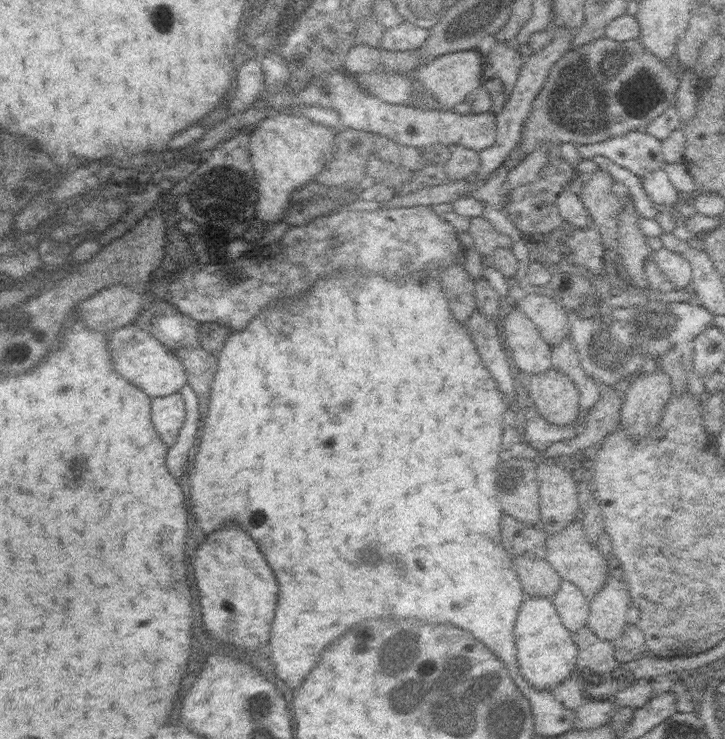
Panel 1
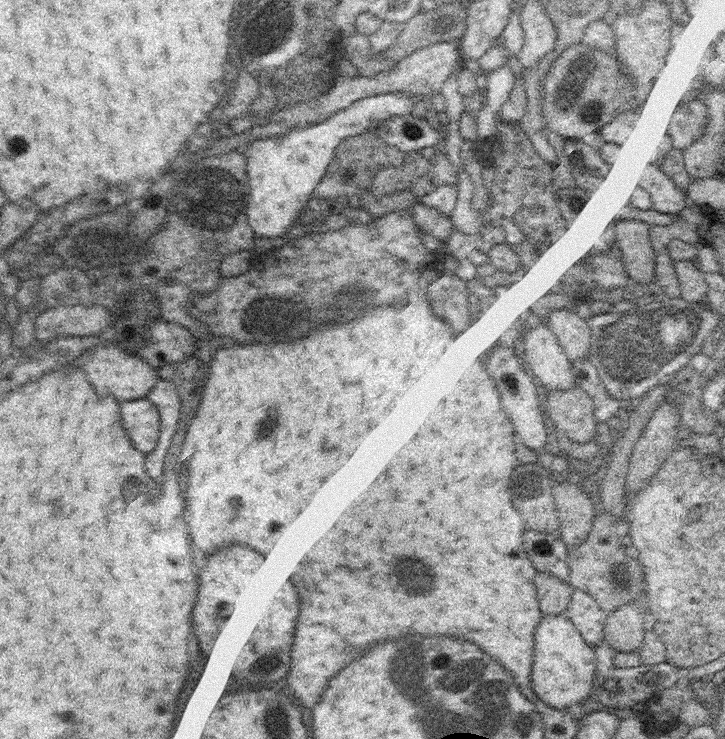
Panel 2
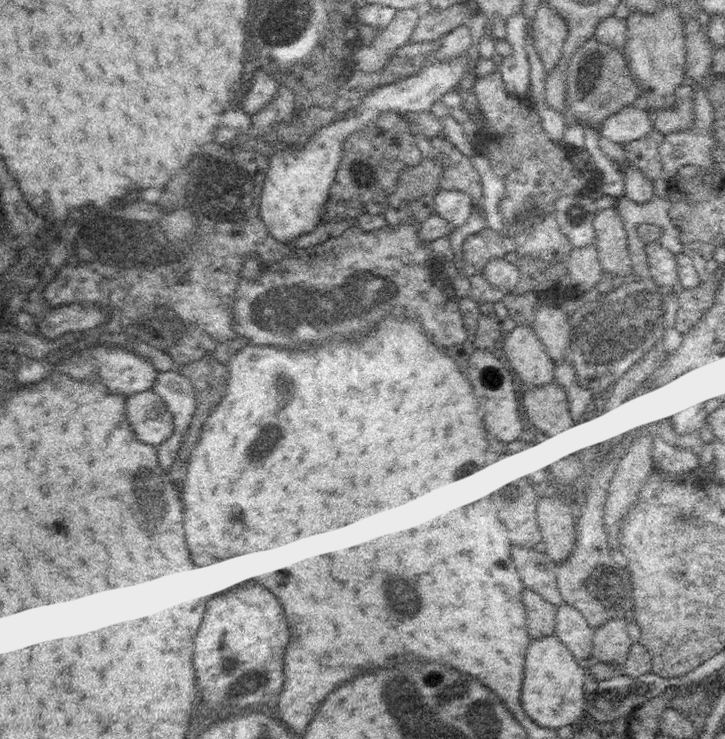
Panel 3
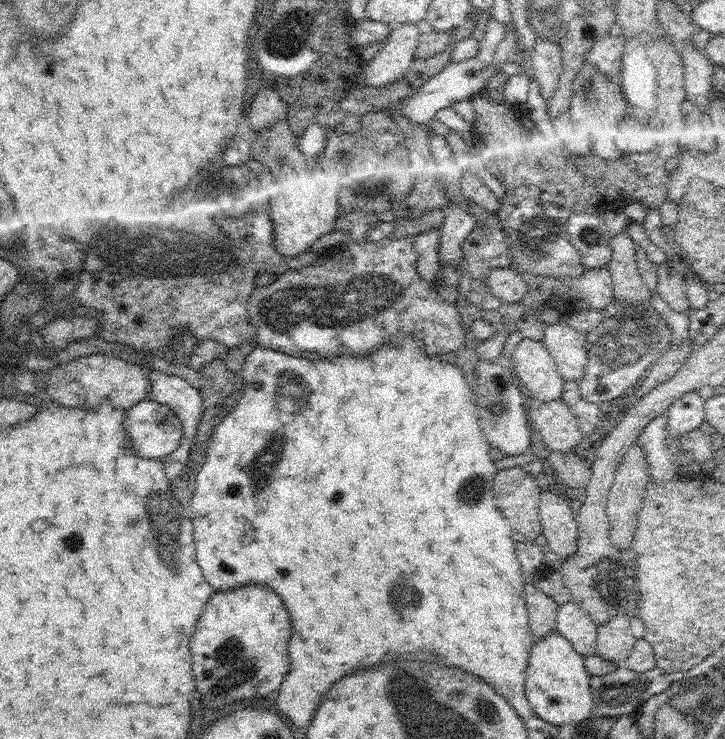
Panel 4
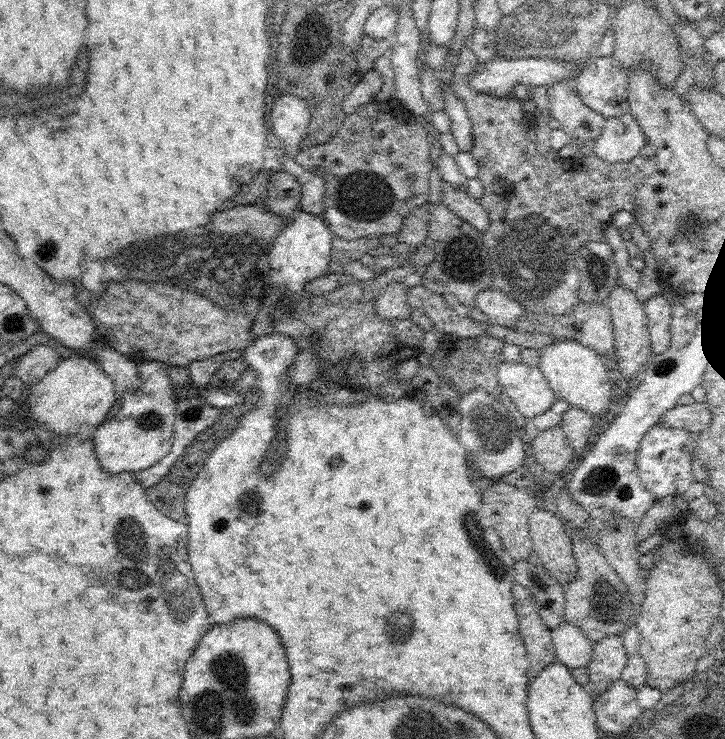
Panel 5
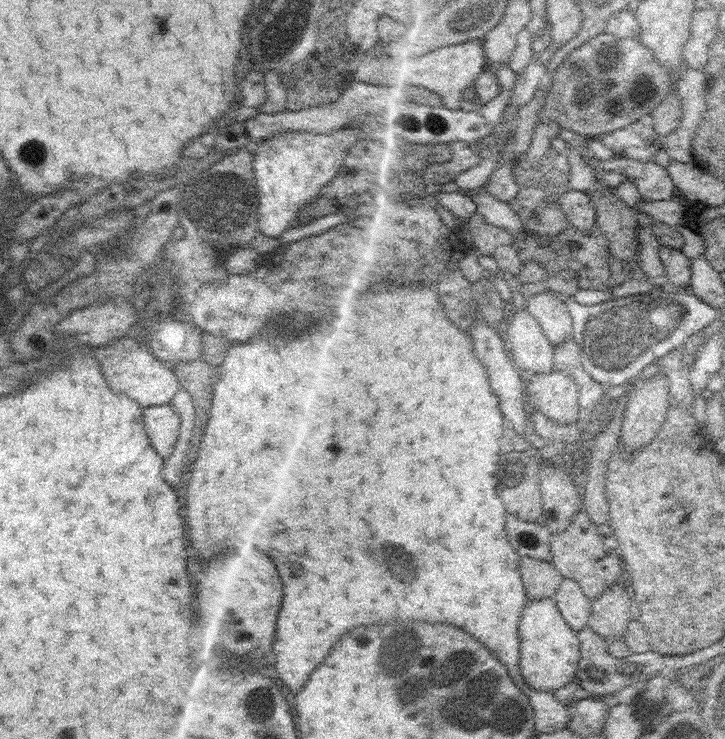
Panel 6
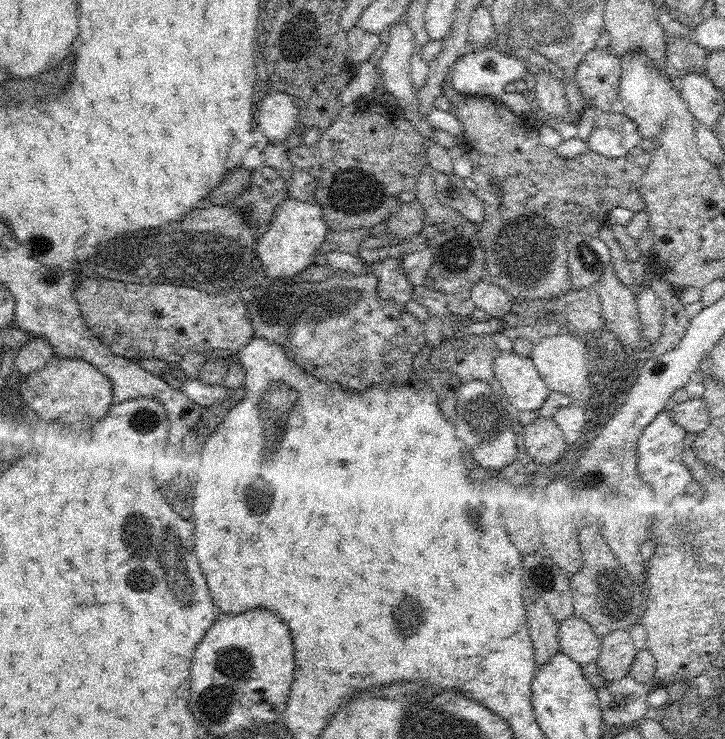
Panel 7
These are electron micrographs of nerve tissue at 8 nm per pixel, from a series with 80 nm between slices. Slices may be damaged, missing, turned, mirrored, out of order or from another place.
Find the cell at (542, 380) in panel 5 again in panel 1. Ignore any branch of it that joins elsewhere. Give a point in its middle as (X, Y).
(524, 343)

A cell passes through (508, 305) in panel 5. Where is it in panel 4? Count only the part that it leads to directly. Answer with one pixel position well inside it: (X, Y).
(504, 282)

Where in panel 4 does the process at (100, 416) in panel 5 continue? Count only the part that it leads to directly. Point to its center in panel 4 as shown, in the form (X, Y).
(88, 381)

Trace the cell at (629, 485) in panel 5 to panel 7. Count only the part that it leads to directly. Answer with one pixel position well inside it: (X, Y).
(612, 463)

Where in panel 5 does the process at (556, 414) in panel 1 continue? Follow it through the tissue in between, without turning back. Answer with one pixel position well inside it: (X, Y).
(552, 449)

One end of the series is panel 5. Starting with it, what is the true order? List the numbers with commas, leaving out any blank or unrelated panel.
5, 7, 4, 3, 2, 6, 1

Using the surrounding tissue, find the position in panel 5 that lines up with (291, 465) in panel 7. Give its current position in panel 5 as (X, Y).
(299, 462)

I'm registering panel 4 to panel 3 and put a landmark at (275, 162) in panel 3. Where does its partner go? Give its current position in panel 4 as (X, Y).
(272, 172)

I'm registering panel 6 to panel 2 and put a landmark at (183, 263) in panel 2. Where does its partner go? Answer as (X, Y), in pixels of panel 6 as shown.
(196, 268)

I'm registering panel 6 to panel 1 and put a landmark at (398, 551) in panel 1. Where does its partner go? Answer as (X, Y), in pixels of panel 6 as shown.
(400, 544)

